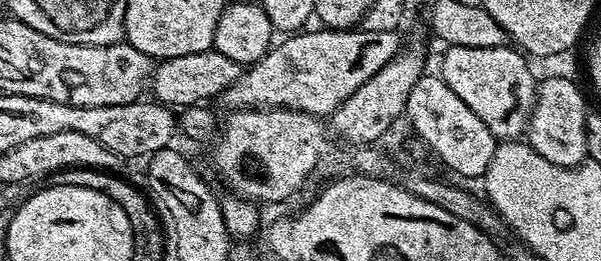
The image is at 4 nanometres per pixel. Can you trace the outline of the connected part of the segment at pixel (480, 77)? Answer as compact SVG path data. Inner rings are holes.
M507 44L498 47L458 47L443 50L438 76L490 127L497 142L514 141L525 136L532 108L536 106L537 78L529 58L519 48Z

